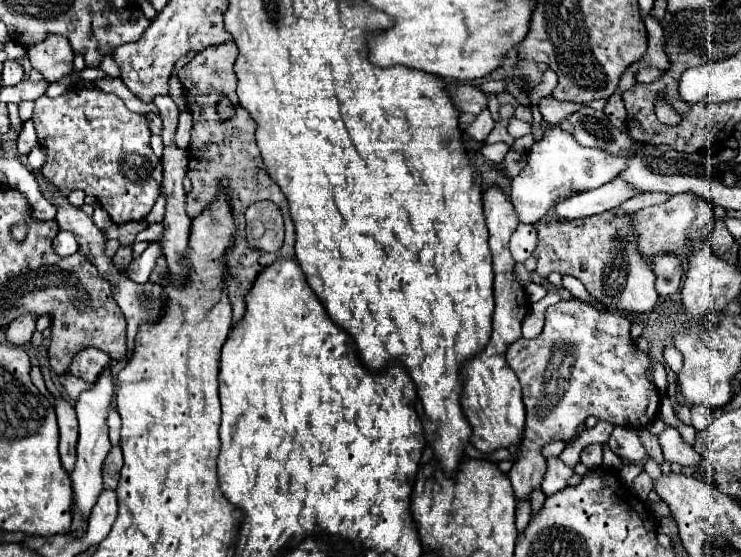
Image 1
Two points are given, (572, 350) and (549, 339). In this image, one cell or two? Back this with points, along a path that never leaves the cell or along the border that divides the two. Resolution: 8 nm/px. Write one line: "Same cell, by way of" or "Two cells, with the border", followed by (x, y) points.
Same cell, by way of (560, 342)

